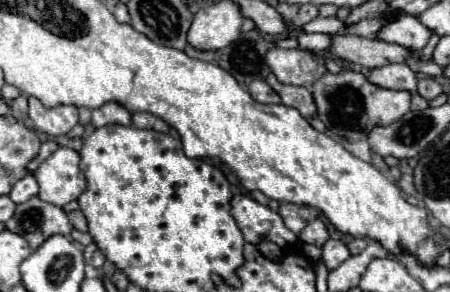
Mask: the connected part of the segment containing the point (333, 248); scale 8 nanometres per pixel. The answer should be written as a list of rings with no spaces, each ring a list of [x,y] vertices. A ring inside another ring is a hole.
[[[328,240],[322,246],[322,262],[326,264],[328,270],[338,268],[338,264],[342,264],[348,258],[350,258],[350,252],[348,252],[346,244],[340,242],[340,240]]]

